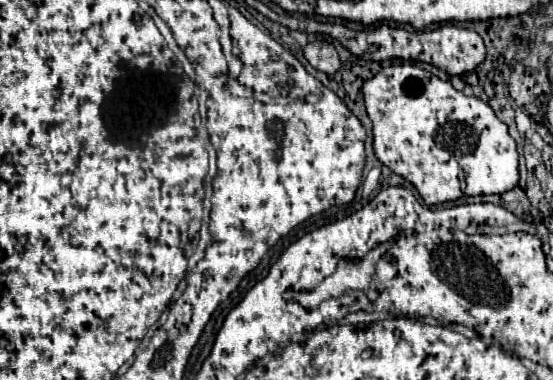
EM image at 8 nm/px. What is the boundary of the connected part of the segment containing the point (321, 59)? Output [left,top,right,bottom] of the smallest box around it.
[304,40,340,74]

